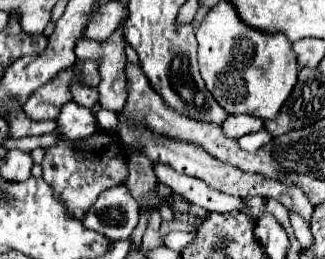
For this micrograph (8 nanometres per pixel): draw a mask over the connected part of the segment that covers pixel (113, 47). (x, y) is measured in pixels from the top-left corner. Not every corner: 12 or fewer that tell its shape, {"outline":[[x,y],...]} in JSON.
{"outline":[[122,25],[102,43],[78,37],[74,53],[102,63],[98,103],[120,113],[126,103]]}

